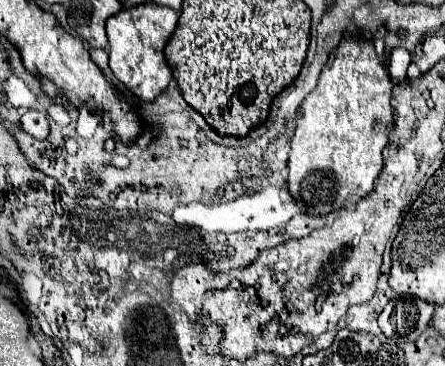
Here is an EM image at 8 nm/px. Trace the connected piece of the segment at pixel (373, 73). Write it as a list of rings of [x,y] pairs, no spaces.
[[[346,35],[322,69],[318,87],[302,101],[296,115],[288,157],[288,189],[302,211],[326,215],[334,209],[348,209],[372,191],[374,179],[382,171],[382,149],[386,147],[388,131],[392,129],[390,99],[392,83],[384,69],[384,57],[374,51],[372,43]]]

